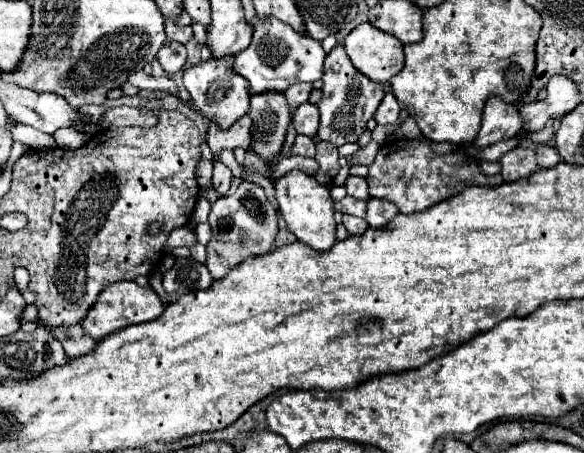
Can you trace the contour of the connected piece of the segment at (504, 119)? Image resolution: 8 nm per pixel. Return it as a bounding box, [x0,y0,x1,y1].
[473,98,521,150]

